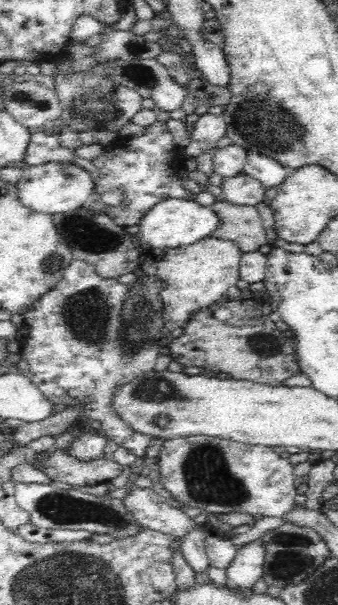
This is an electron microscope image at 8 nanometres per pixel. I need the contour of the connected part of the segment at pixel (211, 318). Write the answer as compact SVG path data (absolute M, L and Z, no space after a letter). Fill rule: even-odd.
M223 298L194 315L184 334L170 345L171 357L184 367L222 372L236 380L252 380L264 386L283 386L286 380L300 372L296 340L288 338L274 327L270 316L251 299Z

